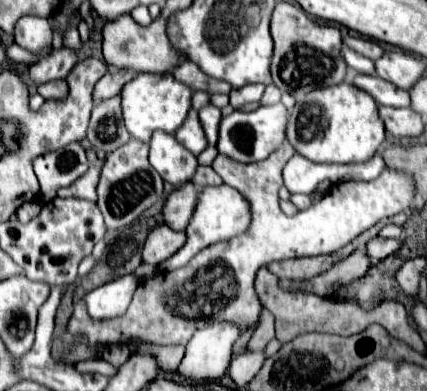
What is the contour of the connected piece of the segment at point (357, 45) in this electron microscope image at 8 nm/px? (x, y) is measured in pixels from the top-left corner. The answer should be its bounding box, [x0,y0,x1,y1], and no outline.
[343,35,383,59]

